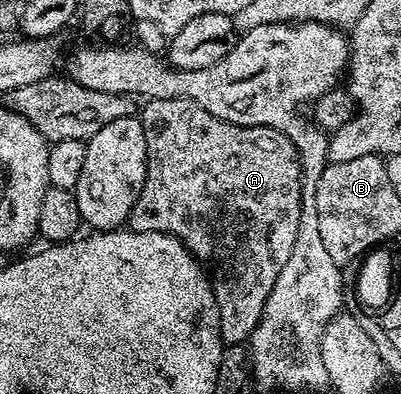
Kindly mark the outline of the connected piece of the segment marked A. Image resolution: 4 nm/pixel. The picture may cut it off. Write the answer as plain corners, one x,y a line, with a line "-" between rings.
157,99
148,100
141,109
141,120
145,131
145,147
147,148
147,174
141,187
141,195
137,195
137,203
133,203
133,211
127,217
127,225
133,233
168,233
180,241
196,261
209,270
211,289
215,293
215,306
219,312
219,334
223,337
224,346
243,345
250,342
251,333
263,314
265,303
269,299
269,291
273,291
273,283
277,283
277,275
281,275
281,267
285,267
289,255
293,255
293,239
297,239
297,227
303,214
303,172
299,170
299,156
293,143
284,133
269,127
245,127
234,125
225,119
217,119
217,115
209,115
205,107
193,103
189,99

